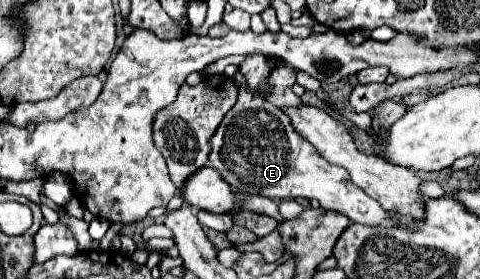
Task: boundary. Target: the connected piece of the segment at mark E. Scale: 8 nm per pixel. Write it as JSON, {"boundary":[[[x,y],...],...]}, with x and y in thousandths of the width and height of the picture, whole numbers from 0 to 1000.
{"boundary":[[[498,315],[498,358],[469,409],[435,516],[440,545],[431,588],[444,595],[485,681],[556,703],[565,717],[665,717],[677,753],[710,760],[744,803],[802,817],[831,803],[727,645],[723,609],[673,573],[660,538],[610,466],[585,387],[560,373],[540,330]]]}

